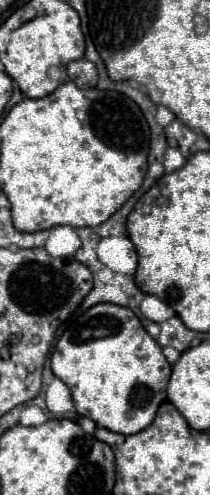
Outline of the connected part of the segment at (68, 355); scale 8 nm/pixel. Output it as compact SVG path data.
M96 304L78 316L56 342L50 366L54 376L58 376L70 388L78 414L118 434L136 434L154 420L158 406L166 400L166 386L172 370L168 368L162 348L154 338L150 338L136 314L118 304Z

